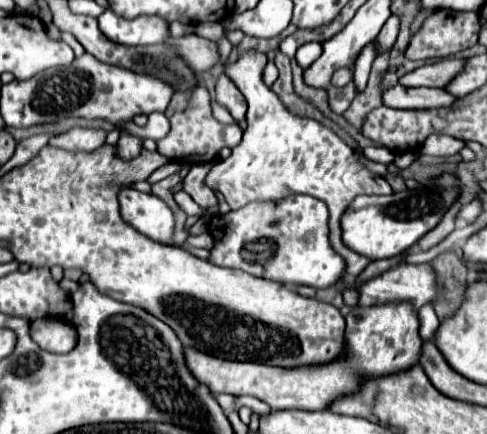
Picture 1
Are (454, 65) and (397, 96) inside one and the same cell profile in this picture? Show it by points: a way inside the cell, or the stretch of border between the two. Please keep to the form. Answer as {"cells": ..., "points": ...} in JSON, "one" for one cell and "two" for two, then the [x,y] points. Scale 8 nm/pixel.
{"cells":"two","points":[[399,84],[403,87],[408,88],[445,88]]}

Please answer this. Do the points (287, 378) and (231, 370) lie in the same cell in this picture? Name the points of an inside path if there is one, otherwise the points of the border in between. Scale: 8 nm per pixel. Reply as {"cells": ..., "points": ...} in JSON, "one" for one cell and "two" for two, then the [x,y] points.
{"cells":"one","points":[[259,368]]}

